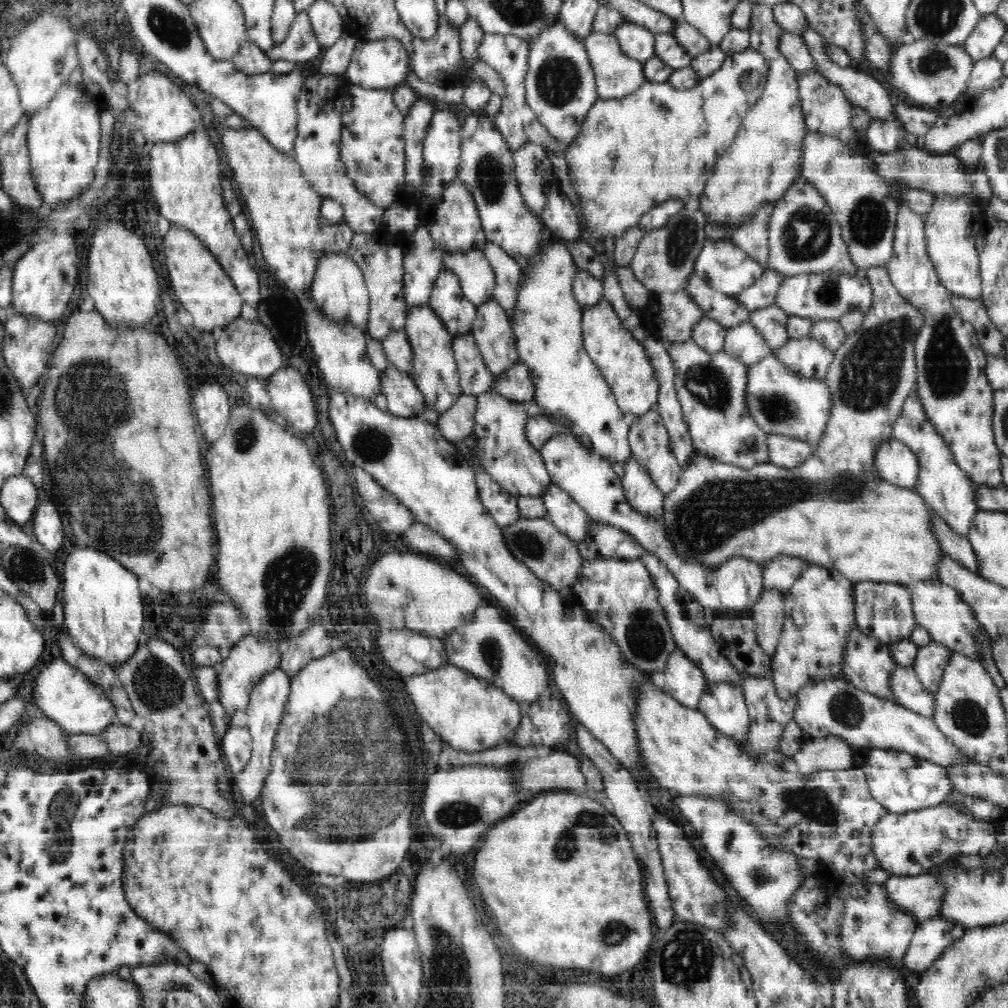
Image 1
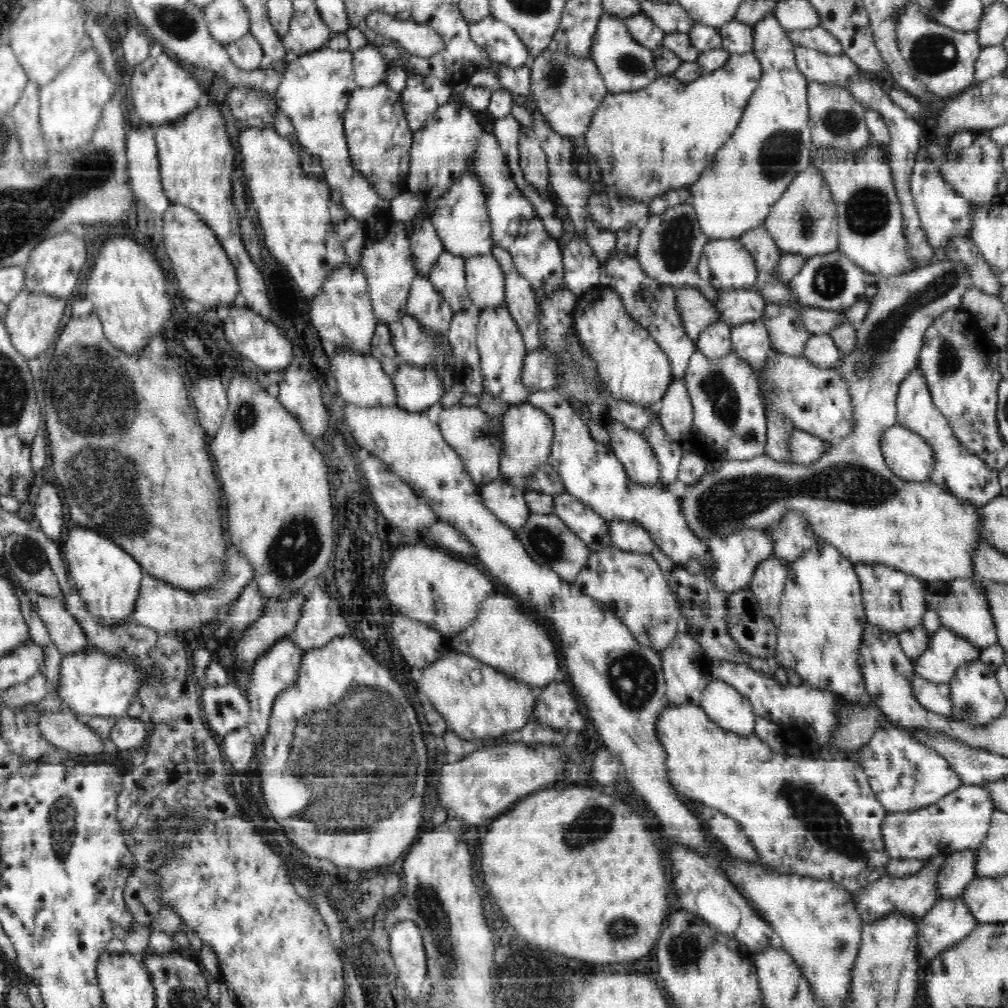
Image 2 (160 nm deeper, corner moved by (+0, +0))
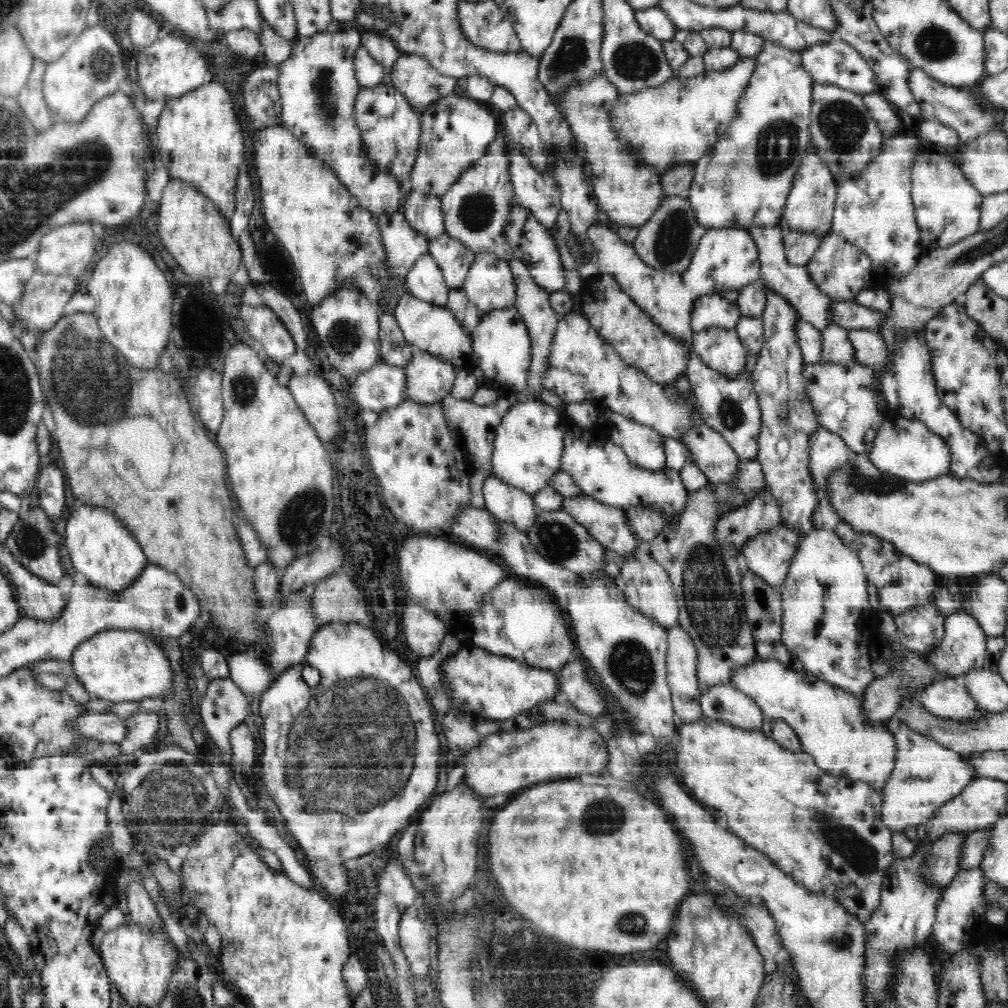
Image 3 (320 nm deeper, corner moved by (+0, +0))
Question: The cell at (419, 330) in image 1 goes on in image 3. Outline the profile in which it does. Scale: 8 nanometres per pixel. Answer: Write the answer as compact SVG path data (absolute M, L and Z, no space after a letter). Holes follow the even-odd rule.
M430 253L423 254L408 269L406 278L406 292L428 302L431 306L446 308L448 285L444 282L444 273L436 264L436 259Z

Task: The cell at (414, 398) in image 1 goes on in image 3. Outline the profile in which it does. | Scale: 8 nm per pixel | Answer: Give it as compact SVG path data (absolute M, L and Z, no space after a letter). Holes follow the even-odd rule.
M416 353L405 366L406 387L408 387L408 400L420 404L439 403L444 397L450 397L454 378L458 367L443 361L440 357L430 353Z

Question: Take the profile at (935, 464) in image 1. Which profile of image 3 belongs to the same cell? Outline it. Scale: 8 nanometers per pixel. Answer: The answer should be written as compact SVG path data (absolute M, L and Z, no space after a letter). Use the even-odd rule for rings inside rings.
M924 332L904 337L898 342L894 365L883 374L882 391L883 398L887 399L888 408L897 410L907 419L922 421L933 433L948 441L948 448L952 453L948 474L986 485L992 481L999 481L1002 477L1004 465L997 465L995 456L984 447L981 438L969 428L962 426L958 418L938 398L928 345L924 342Z

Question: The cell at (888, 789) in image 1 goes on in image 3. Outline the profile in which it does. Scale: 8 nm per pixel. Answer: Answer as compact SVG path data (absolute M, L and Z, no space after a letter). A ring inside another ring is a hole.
M899 716L891 717L886 722L886 727L896 741L896 758L889 782L880 791L883 796L881 811L884 824L888 828L894 832L904 832L907 828L932 819L934 812L944 802L960 794L975 777L962 754L908 728Z

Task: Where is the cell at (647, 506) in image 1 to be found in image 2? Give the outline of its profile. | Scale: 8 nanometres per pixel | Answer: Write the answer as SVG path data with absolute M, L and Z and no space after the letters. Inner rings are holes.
M618 421L609 426L610 447L616 453L630 481L642 485L657 485L660 467L656 455L641 432L626 428Z

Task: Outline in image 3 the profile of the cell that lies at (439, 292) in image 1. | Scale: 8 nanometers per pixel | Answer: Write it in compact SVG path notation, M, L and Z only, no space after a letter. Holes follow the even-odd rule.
M444 231L429 242L428 253L436 259L436 264L444 273L444 282L450 289L462 289L468 271L476 258L476 253L468 246Z

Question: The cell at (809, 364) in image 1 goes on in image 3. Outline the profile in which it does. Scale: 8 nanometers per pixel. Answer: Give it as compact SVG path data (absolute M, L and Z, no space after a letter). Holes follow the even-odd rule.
M836 323L821 331L822 359L826 363L854 362L854 347L848 338L848 329Z

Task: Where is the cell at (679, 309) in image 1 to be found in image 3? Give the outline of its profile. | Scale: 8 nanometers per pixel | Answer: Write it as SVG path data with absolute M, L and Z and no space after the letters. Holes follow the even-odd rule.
M704 295L692 310L691 327L693 331L708 327L734 329L741 317L736 303L725 300L722 295Z

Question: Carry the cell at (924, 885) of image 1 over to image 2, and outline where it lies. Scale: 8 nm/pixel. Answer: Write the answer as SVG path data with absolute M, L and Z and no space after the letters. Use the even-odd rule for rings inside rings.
M976 850L958 851L945 860L936 878L937 900L954 898L963 894L966 886L977 876L975 852Z

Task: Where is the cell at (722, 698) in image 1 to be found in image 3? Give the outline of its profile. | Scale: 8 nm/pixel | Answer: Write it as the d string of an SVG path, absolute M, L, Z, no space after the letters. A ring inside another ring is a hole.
M717 683L700 695L703 716L742 729L760 731L763 724L762 709L731 683Z

